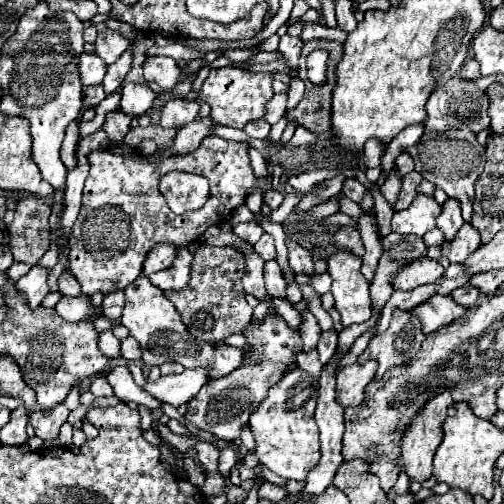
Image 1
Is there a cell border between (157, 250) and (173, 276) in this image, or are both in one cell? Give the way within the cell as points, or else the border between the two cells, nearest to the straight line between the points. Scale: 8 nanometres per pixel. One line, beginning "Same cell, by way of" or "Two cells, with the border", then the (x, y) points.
Two cells, with the border (148, 278), (150, 275), (153, 275), (158, 271), (163, 271), (164, 269), (167, 269), (170, 265), (172, 265), (173, 258), (176, 257), (177, 248)

